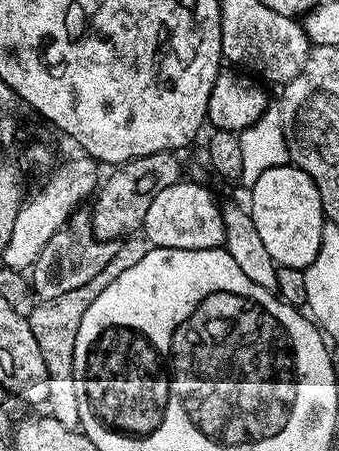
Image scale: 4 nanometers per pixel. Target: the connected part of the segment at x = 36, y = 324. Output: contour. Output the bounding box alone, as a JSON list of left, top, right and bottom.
[29,236,151,430]

